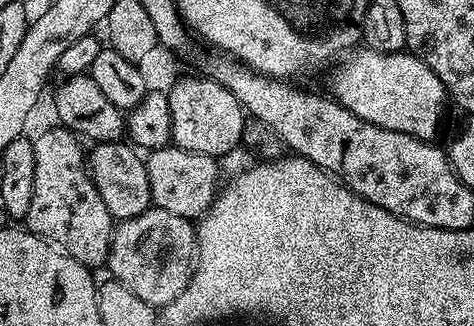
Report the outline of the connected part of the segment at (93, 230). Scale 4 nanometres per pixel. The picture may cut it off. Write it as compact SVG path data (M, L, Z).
M55 124L52 130L43 130L39 135L34 135L33 138L33 201L29 203L29 212L25 219L26 229L30 233L34 234L36 239L47 242L52 248L62 252L66 257L73 260L77 260L79 265L84 268L91 268L90 266L102 267L106 263L107 257L109 256L109 248L111 247L111 236L113 233L113 219L109 208L105 208L105 200L101 200L101 192L97 192L97 184L93 184L91 179L91 172L89 169L89 158L85 153L85 146L81 141L78 134L68 130L66 126L62 124Z

